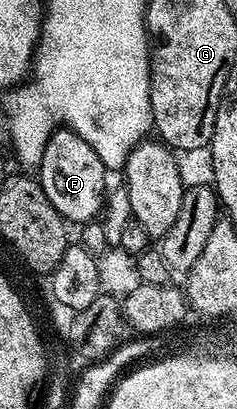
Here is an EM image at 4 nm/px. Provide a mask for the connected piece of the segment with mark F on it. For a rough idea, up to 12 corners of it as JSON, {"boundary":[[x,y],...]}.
{"boundary":[[56,129],[37,178],[71,225],[104,210],[109,168],[93,145]]}

